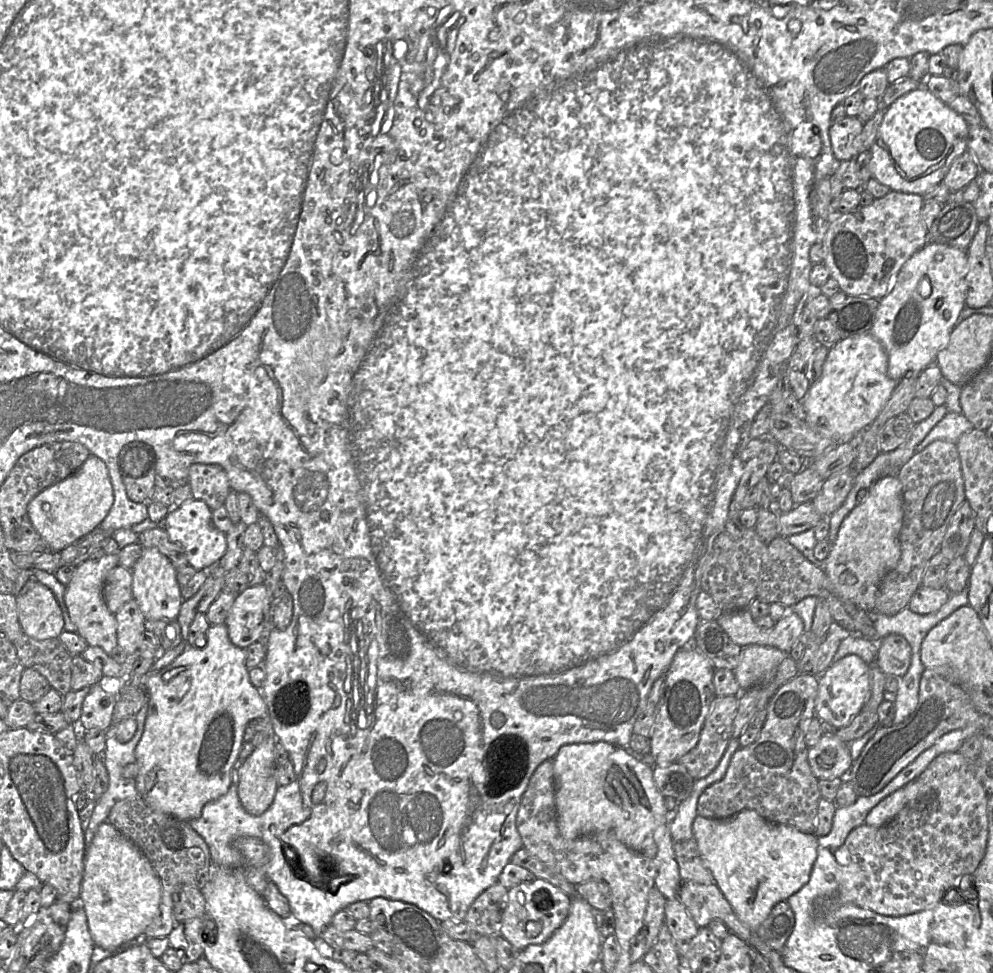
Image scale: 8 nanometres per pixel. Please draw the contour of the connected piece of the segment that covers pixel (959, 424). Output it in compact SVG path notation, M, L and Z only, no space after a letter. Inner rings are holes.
M950 410L944 418L917 445L917 452L922 451L936 440L946 440L957 444L960 437L974 428L964 413Z

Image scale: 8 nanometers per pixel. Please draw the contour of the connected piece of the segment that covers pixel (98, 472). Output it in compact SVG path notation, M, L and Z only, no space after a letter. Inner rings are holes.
M90 455L83 465L66 479L44 489L28 504L29 519L48 550L61 550L87 535L101 524L114 502L108 469L102 459Z

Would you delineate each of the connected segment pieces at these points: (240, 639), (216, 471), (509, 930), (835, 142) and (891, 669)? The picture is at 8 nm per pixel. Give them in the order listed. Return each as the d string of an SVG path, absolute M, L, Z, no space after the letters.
M263 583L250 586L237 595L224 622L229 639L235 646L245 649L261 641L270 601L268 589Z
M195 463L188 471L192 498L204 501L211 510L224 505L231 492L225 470L215 464Z
M535 879L509 889L502 912L500 937L522 951L530 945L547 941L567 919L572 898L547 881Z
M845 116L839 121L832 122L829 135L835 158L838 161L855 158L854 141L862 132L863 124L856 116Z
M891 634L878 643L875 664L886 674L902 677L911 663L911 646L899 634Z

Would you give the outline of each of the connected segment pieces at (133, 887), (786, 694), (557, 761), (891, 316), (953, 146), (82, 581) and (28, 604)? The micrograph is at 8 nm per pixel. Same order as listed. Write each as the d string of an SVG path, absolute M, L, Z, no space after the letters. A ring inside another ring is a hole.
M107 820L101 823L85 853L80 899L97 946L122 951L144 943L147 926L159 914L160 880L142 851Z
M799 674L780 686L769 699L765 723L758 738L749 746L739 748L732 756L725 776L705 788L697 803L697 814L706 818L726 818L744 809L755 810L773 823L794 827L801 832L814 834L818 803L821 793L808 763L808 746L805 743L806 720L815 716L815 700L819 679L813 674Z
M591 742L591 743L574 743L562 746L553 758L553 770L555 779L555 799L557 810L557 821L560 834L566 839L577 839L593 833L613 834L615 838L624 843L627 847L647 856L654 858L657 853L657 845L654 840L654 832L656 828L663 824L668 824L675 816L675 811L668 811L664 796L658 791L653 779L653 763L650 755L643 756L643 759L632 755L630 748L621 748L607 742Z
M935 242L927 243L902 266L893 288L881 299L871 330L885 347L888 374L892 379L900 381L906 376L918 376L928 366L935 364L938 353L948 345L960 313L966 306L968 270L967 250Z
M921 85L886 108L870 150L872 177L891 190L923 196L943 182L954 159L967 151L968 127L948 104Z
M106 554L98 560L86 560L76 566L73 577L66 585L64 602L72 623L89 646L102 648L111 654L117 648L117 621L103 597L103 587L108 574L119 565L117 554Z
M36 581L24 594L16 597L18 620L22 631L36 640L58 638L64 631L62 610L53 592Z

